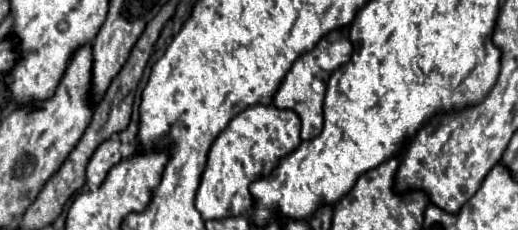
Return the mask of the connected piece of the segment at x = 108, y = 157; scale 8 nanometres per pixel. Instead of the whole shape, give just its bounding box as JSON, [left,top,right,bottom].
[86,137,122,185]

